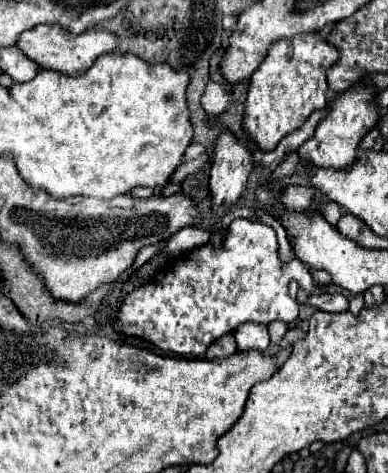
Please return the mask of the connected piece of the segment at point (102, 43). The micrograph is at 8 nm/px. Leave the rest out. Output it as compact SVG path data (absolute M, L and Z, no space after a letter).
M42 24L42 26L36 26L28 32L22 32L16 46L20 48L20 52L24 52L24 56L28 56L40 68L54 70L54 72L60 72L64 76L78 76L84 70L88 70L98 56L112 52L116 48L116 38L110 32L98 32L98 30L88 30L80 36L68 36L58 26L44 26Z

